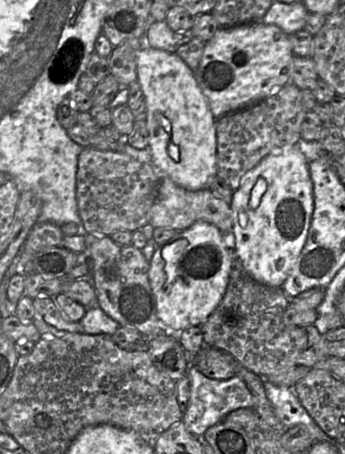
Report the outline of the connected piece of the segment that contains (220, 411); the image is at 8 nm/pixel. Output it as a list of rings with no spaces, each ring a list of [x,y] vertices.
[[[195,365],[190,366],[187,375],[190,380],[191,396],[183,420],[186,428],[196,437],[202,437],[209,427],[225,421],[232,411],[254,406],[254,397],[239,375],[227,380],[211,379],[203,375]]]

